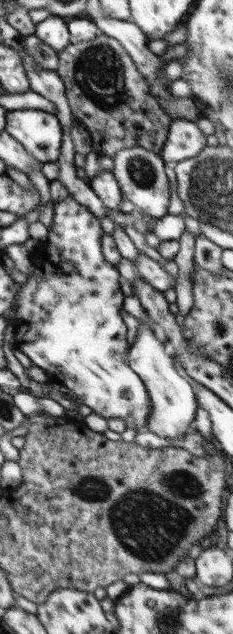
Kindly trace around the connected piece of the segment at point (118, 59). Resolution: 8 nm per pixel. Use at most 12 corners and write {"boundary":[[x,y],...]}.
{"boundary":[[104,33],[57,52],[92,151],[160,154],[172,119]]}

